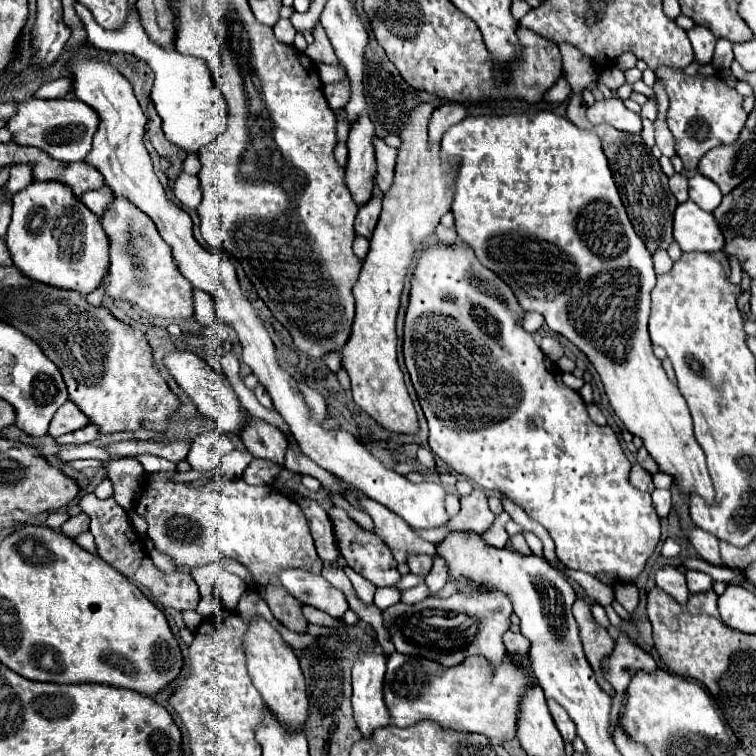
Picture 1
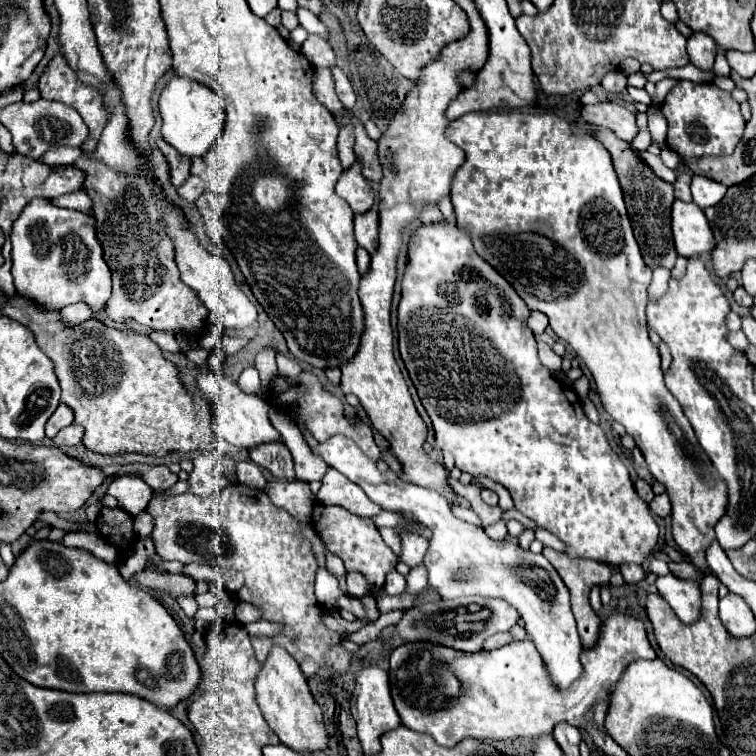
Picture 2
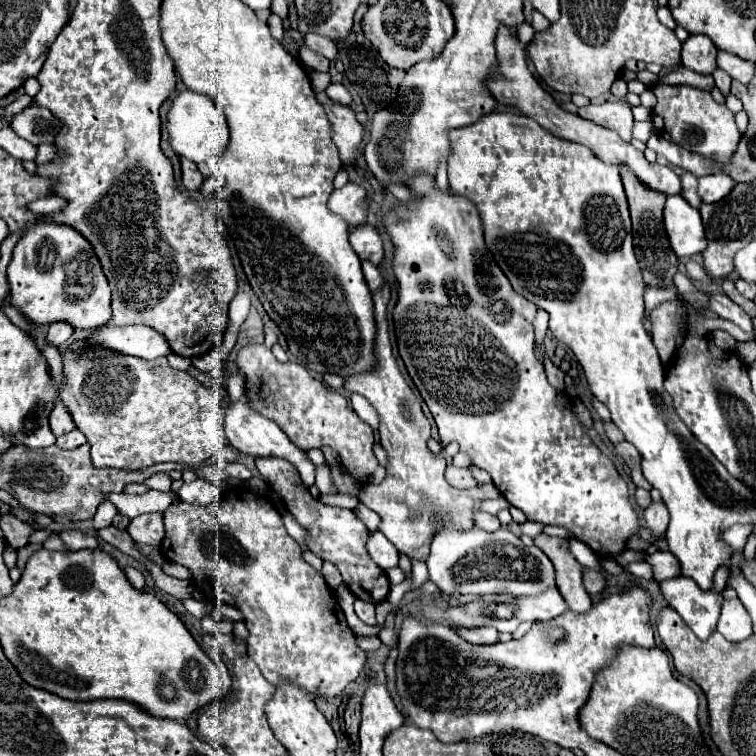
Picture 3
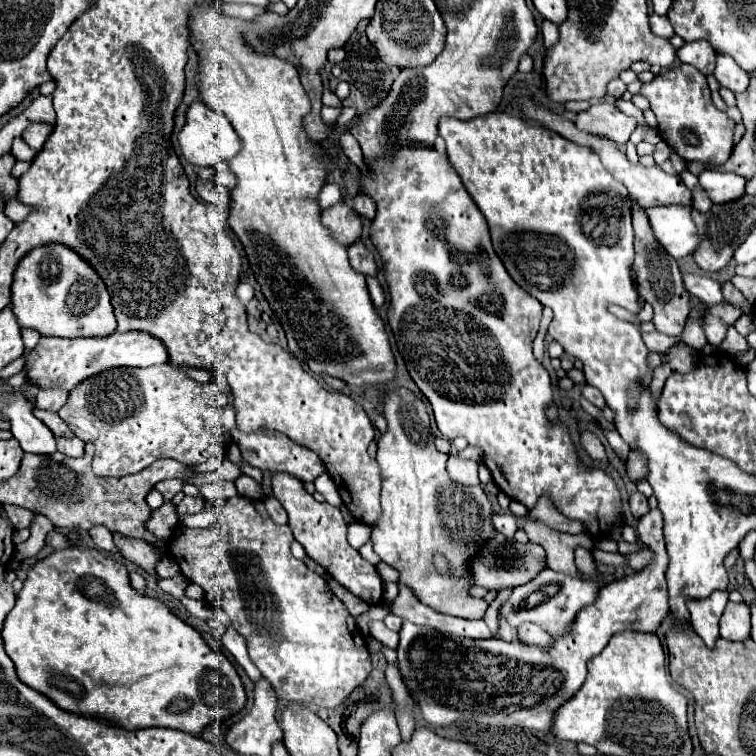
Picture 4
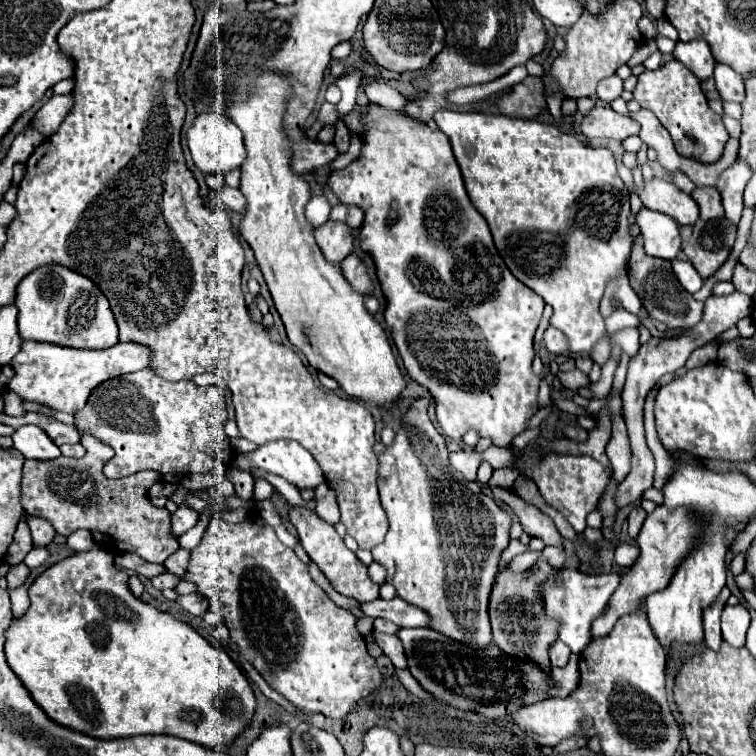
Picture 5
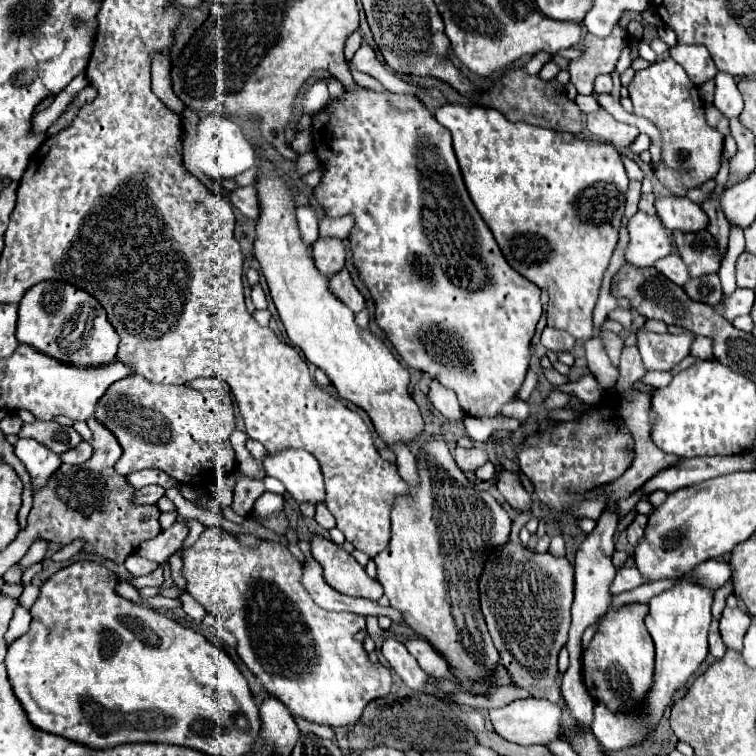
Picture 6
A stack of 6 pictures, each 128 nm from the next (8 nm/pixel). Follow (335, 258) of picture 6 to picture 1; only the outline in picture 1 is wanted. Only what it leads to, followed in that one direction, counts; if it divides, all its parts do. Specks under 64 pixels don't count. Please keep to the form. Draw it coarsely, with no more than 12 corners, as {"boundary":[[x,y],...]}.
{"boundary":[[362,114],[350,128],[344,184],[358,206],[372,198],[374,124]]}

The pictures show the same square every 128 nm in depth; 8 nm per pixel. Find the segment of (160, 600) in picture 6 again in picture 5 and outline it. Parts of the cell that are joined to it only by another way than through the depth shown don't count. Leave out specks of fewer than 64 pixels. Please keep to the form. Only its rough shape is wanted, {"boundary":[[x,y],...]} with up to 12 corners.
{"boundary":[[200,594],[178,596],[176,602],[190,614],[202,616],[208,602]]}

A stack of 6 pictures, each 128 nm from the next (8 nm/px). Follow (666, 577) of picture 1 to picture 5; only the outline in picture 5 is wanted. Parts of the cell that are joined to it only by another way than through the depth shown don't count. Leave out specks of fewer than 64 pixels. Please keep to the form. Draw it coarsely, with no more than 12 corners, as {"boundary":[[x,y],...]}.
{"boundary":[[722,594],[704,612],[704,642],[710,650],[720,650],[720,614],[730,596]]}

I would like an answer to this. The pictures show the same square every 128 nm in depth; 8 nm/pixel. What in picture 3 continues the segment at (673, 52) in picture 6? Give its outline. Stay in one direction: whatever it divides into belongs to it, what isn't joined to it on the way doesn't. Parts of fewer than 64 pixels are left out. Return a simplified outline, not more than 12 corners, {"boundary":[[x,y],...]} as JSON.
{"boundary":[[708,36],[682,44],[682,64],[700,74],[716,68],[716,46]]}

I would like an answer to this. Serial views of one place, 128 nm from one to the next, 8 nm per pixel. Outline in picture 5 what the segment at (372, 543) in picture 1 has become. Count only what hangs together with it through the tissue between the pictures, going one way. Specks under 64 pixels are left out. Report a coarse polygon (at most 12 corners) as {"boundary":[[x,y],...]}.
{"boundary":[[290,508],[300,544],[342,596],[380,598],[380,586],[314,510]]}

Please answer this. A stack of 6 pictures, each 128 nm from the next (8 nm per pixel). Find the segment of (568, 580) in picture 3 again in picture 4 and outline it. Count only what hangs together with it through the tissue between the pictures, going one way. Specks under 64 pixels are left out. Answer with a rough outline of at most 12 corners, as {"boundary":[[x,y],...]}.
{"boundary":[[528,518],[530,542],[546,550],[548,568],[576,576],[574,548],[590,546],[586,534],[570,536]]}

